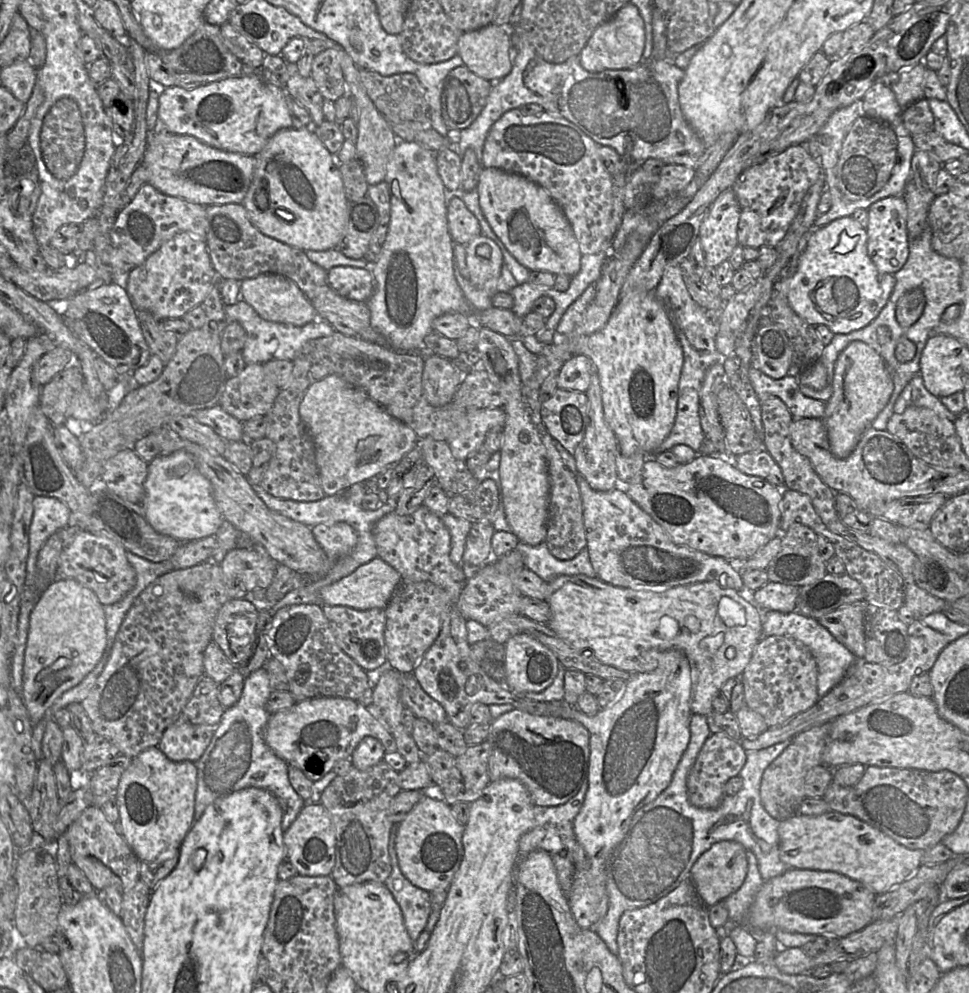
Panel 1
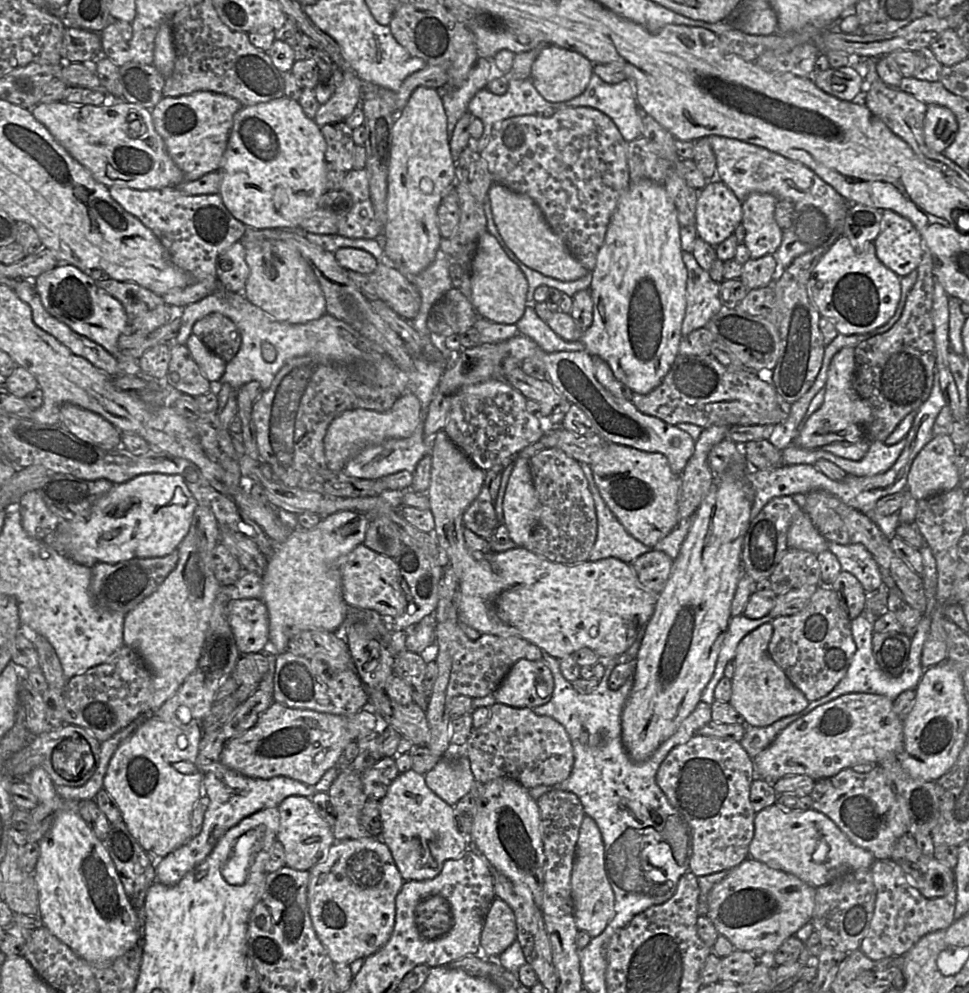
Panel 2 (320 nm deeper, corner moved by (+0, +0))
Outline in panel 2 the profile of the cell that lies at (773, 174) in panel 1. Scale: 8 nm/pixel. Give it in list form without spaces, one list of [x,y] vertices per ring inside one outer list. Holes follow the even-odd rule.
[[[752,193],[742,202],[742,222],[745,228],[744,244],[751,259],[773,255],[783,239],[783,230],[775,220],[779,199],[771,194]]]

